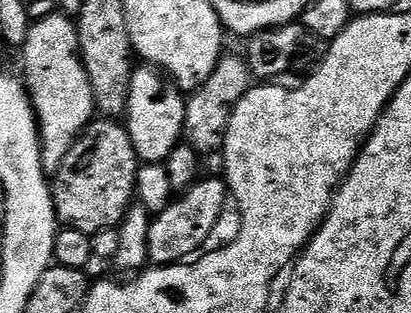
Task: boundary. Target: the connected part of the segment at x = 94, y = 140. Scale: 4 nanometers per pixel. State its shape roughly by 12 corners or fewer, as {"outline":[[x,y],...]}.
{"outline":[[96,118],[54,181],[58,219],[118,229],[141,161],[118,119]]}

